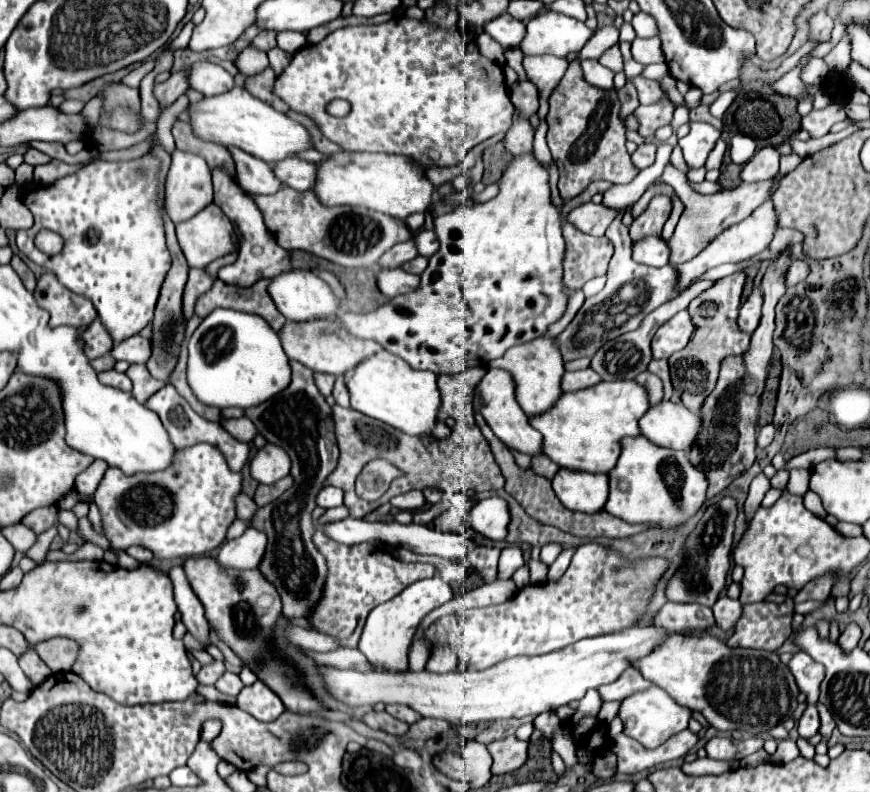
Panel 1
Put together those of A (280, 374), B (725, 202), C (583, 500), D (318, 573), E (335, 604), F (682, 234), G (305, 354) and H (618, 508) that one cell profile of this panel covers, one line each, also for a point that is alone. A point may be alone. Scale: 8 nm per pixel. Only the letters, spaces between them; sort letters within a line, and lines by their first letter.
A
B F
C
D
E
G
H

